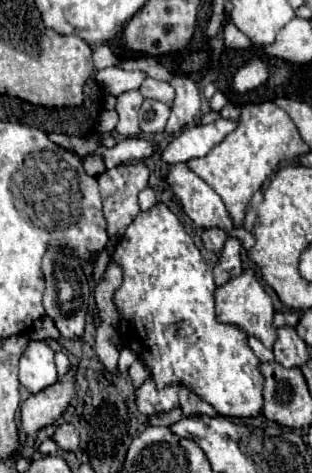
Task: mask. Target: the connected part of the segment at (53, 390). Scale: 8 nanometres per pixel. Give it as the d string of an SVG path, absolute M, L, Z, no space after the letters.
M69 369L69 373L55 383L55 387L47 387L47 391L41 391L39 395L31 395L29 399L25 399L21 405L21 443L23 439L27 439L27 435L55 423L69 405L73 393L75 381Z

